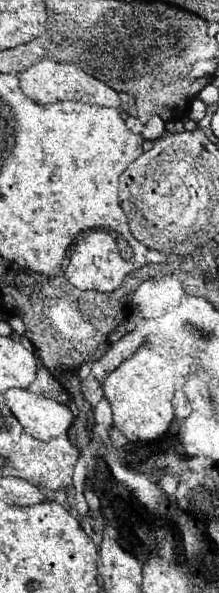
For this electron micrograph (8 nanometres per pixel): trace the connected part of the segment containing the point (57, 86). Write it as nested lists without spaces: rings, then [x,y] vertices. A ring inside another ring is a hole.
[[[40,60],[34,66],[20,72],[20,88],[28,98],[32,98],[38,104],[52,104],[52,102],[60,102],[60,100],[80,100],[80,102],[86,102],[86,104],[120,108],[120,96],[114,88],[106,86],[102,80],[86,74],[84,70],[80,70],[74,64]]]

